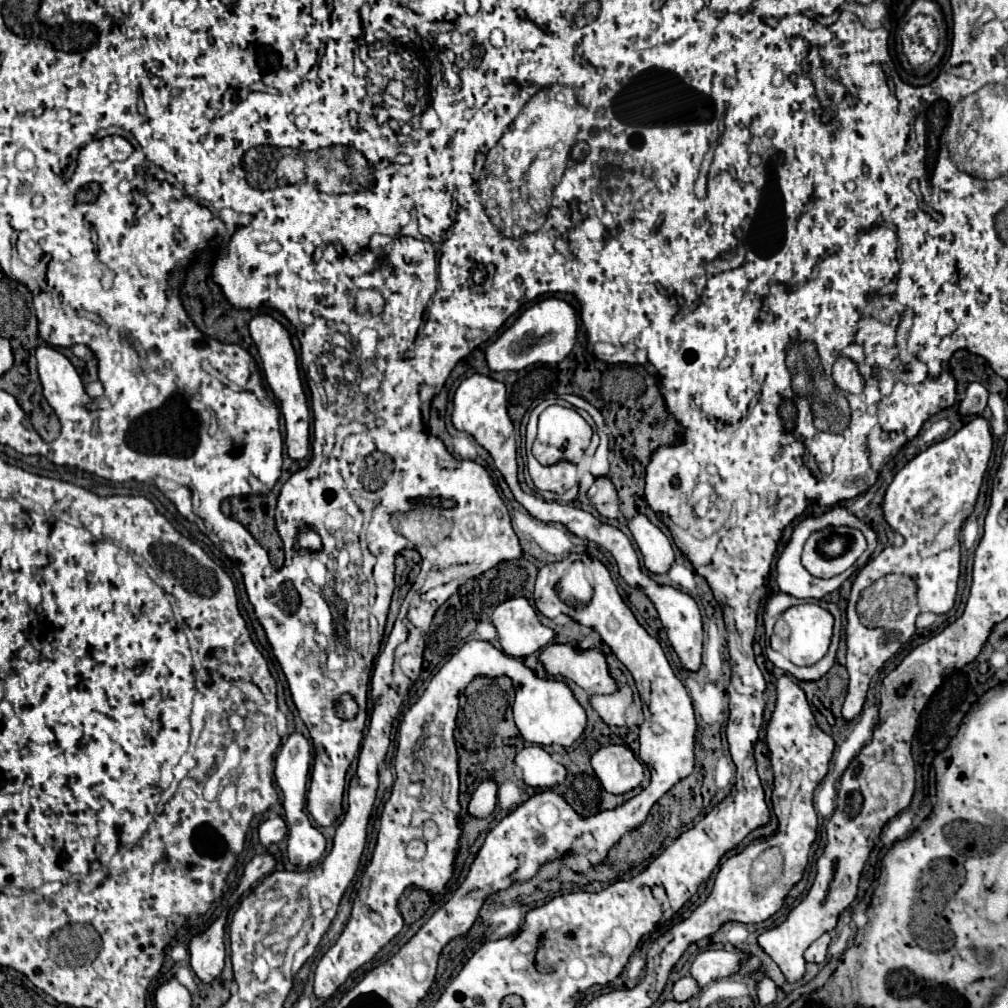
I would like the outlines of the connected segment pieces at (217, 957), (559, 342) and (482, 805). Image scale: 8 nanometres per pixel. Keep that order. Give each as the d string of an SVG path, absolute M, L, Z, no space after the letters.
M227 915L221 916L204 933L190 941L190 963L204 983L210 983L225 966L225 927Z
M550 297L526 309L488 349L486 361L492 371L520 371L532 363L560 363L576 345L578 319L572 305Z
M490 779L482 781L480 787L474 791L474 795L472 795L472 799L470 799L468 811L470 811L474 817L480 817L480 819L488 817L488 813L492 813L494 807L496 807L496 803L498 803L496 791L498 791L498 787L496 787L494 781L490 781Z

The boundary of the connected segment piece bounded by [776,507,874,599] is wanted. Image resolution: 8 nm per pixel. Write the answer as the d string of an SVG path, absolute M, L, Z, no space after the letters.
M834 507L834 509L830 509L828 513L824 513L824 515L820 515L820 517L806 517L806 519L804 519L804 521L802 521L796 529L794 529L792 537L790 537L789 542L785 545L786 547L784 547L777 561L776 581L778 581L778 587L780 587L780 591L782 591L782 593L794 595L794 597L798 597L798 599L822 599L824 595L828 595L828 593L832 593L834 589L838 589L838 587L843 584L842 581L846 581L846 579L850 577L850 575L842 573L840 577L832 577L832 579L818 579L818 577L810 575L801 563L803 545L806 542L806 539L808 539L814 531L822 531L822 529L826 529L826 527L840 527L840 525L860 529L864 536L871 536L871 534L874 534L874 531L872 531L870 527L866 527L866 525L864 525L858 517L850 515L850 513L848 513L846 509L842 509L842 507Z

